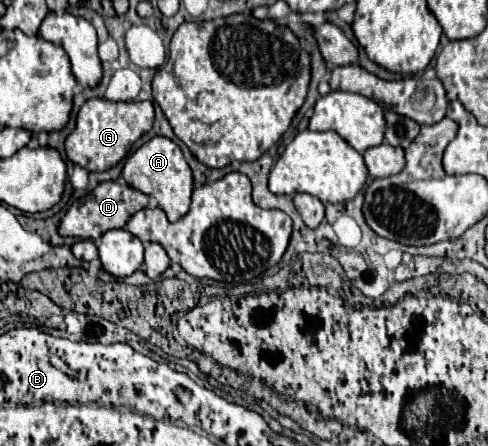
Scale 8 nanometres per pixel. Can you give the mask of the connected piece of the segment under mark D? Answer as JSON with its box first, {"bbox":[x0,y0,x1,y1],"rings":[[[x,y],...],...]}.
{"bbox":[59,182,149,240],"rings":[[[101,182],[91,194],[87,194],[85,198],[77,200],[65,214],[65,218],[59,224],[59,234],[61,236],[75,236],[75,238],[85,238],[85,240],[97,240],[101,238],[107,230],[113,228],[123,228],[127,224],[127,220],[147,208],[149,196],[131,188],[131,186],[123,186],[117,182]]]}

